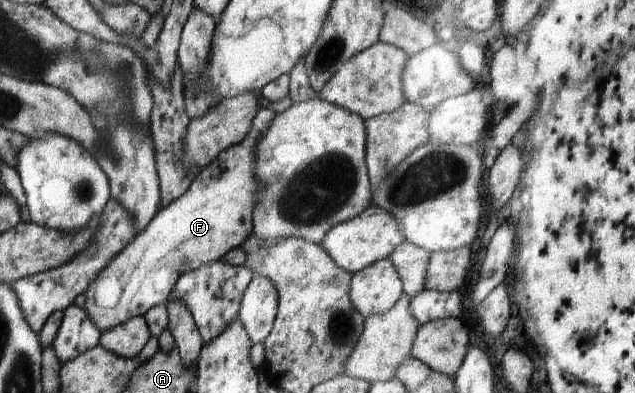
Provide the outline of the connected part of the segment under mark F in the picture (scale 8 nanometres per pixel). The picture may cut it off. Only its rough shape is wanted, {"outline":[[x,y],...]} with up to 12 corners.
{"outline":[[258,146],[200,170],[85,292],[101,331],[166,304],[254,230]]}

